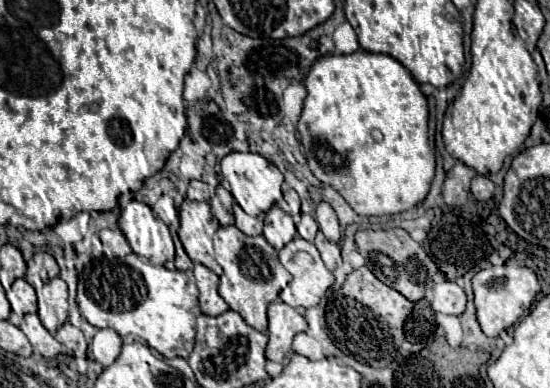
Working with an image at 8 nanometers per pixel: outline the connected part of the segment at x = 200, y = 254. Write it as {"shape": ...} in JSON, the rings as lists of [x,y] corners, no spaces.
{"shape":[[[185,199],[179,207],[179,239],[191,257],[193,263],[203,263],[217,275],[223,275],[223,269],[213,255],[213,235],[219,229],[219,221],[211,213],[209,203]]]}

